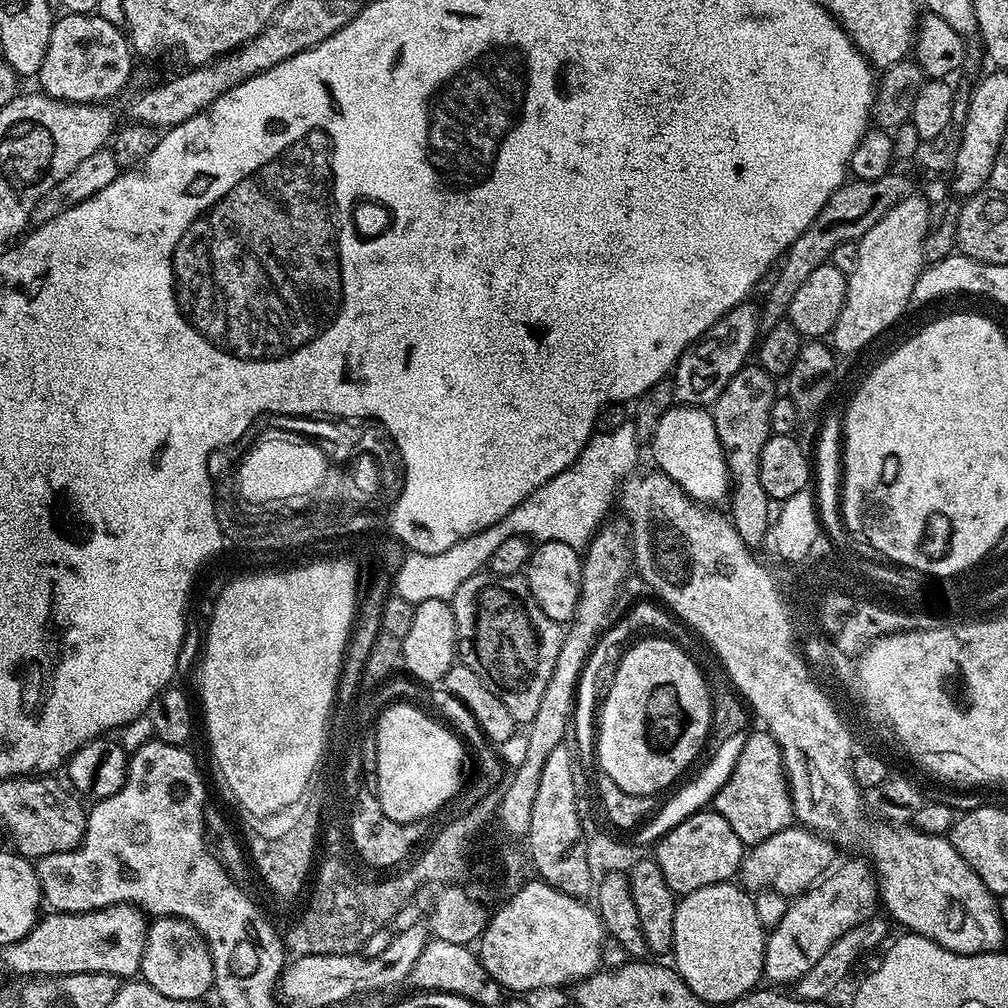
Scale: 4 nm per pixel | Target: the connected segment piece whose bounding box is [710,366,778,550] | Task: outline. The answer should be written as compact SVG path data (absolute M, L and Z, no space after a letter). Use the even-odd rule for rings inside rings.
M745 366L730 378L730 382L718 394L716 403L711 405L712 421L718 430L718 442L724 451L728 475L730 477L730 519L742 542L756 550L763 540L770 536L770 525L767 520L768 495L762 490L762 478L758 474L762 446L766 446L772 435L770 414L778 395L777 381L759 366Z

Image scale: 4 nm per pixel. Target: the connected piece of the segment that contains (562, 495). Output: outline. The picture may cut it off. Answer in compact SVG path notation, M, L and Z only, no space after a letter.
M632 422L618 426L618 430L597 431L571 466L534 490L534 494L530 494L494 526L458 541L450 546L450 550L442 550L442 554L408 554L396 576L395 595L413 605L431 600L451 601L458 586L481 571L491 561L494 550L511 536L527 536L536 542L566 542L566 546L587 549L592 537L605 523L604 515L617 499L622 482L635 473L632 471L640 460L640 445Z

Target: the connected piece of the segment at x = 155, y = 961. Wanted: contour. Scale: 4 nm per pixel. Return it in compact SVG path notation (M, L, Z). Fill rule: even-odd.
M162 916L149 923L139 975L158 994L166 994L166 998L200 1002L214 988L214 966L208 944L193 924L178 916Z

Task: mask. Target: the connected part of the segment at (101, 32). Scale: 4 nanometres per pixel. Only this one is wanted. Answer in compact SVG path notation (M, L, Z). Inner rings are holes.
M64 14L53 23L50 46L38 73L42 92L72 104L103 105L128 84L134 53L127 35L97 14Z

